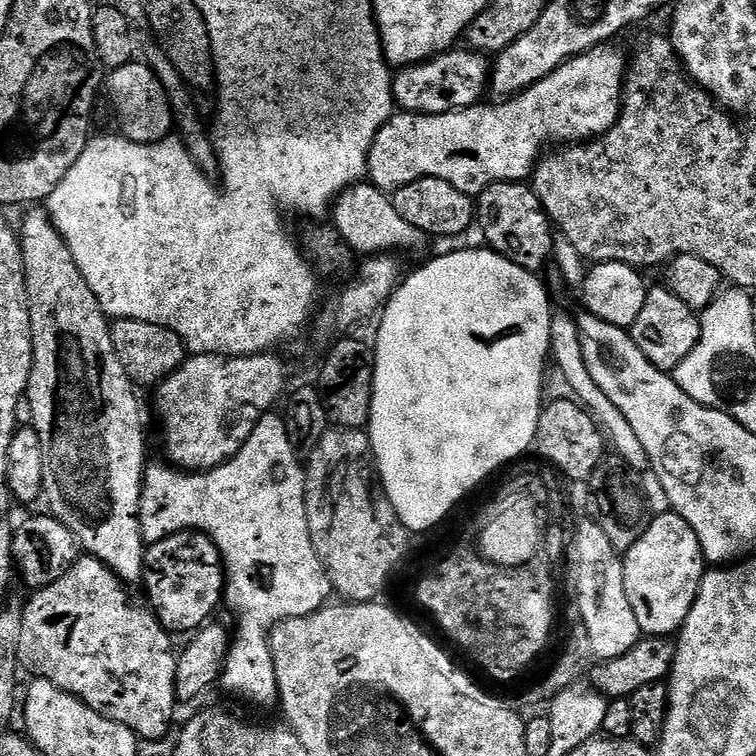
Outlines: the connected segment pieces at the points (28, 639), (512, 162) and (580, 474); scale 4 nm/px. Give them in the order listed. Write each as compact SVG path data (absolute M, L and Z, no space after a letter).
M85 555L76 561L73 567L64 576L58 578L54 583L41 588L40 591L33 591L27 597L27 601L32 604L32 608L23 605L23 609L28 611L28 620L20 620L24 623L24 644L16 644L16 656L24 656L24 664L28 664L28 668L32 668L32 676L35 672L40 672L38 679L49 679L56 689L63 693L71 694L76 700L88 706L93 713L104 715L105 721L112 721L129 727L136 733L141 741L143 740L161 740L169 735L168 727L172 724L172 711L178 708L176 699L176 661L177 653L172 653L173 637L165 632L160 621L147 607L139 608L134 601L128 597L129 589L123 580L107 568L100 560L96 560L90 555Z
M612 47L592 48L558 66L548 77L524 92L511 99L493 102L489 108L473 106L437 116L393 115L388 121L388 132L377 131L376 139L368 150L367 172L376 172L375 180L380 180L380 186L398 184L400 187L414 182L412 176L426 179L424 172L432 172L430 179L448 176L448 181L468 184L468 196L473 198L480 195L476 188L484 192L492 184L527 181L545 151L544 144L552 144L555 140L560 146L569 142L588 142L603 136L619 119L622 93L626 87L626 60L624 64L623 54Z
M564 398L556 400L548 405L548 403L541 409L540 418L538 422L538 430L535 431L535 442L533 444L535 452L539 456L552 460L553 464L566 476L574 480L573 483L582 484L582 481L590 480L599 466L603 463L602 456L604 454L604 446L606 448L606 440L600 428L593 422L593 418L575 399Z

